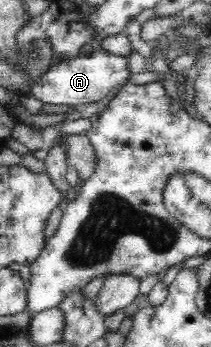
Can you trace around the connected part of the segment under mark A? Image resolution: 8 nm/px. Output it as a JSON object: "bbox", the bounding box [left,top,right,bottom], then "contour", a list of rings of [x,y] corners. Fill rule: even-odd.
{"bbox":[30,49,133,108],"contour":[[[101,49],[86,56],[81,55],[75,59],[61,61],[60,64],[53,64],[32,86],[30,95],[54,106],[64,104],[73,108],[82,107],[106,99],[111,93],[116,96],[126,84],[130,84],[129,79],[133,73],[129,68],[129,58],[119,58]]]}

